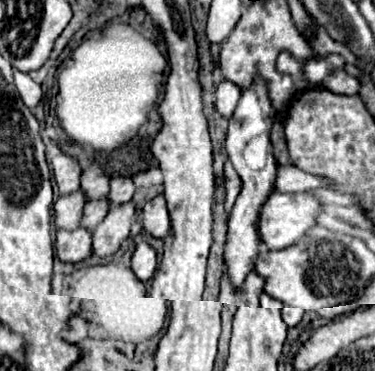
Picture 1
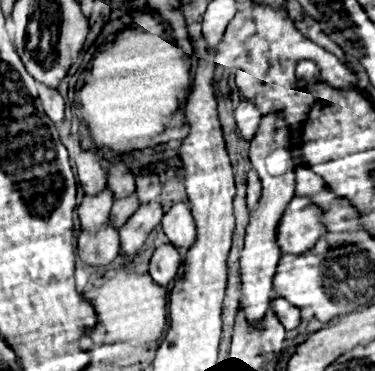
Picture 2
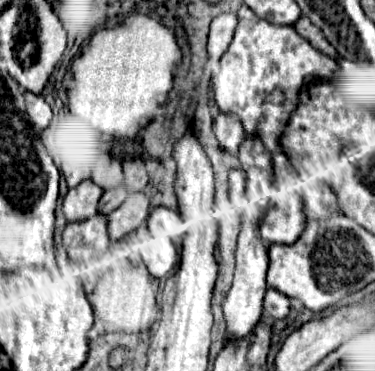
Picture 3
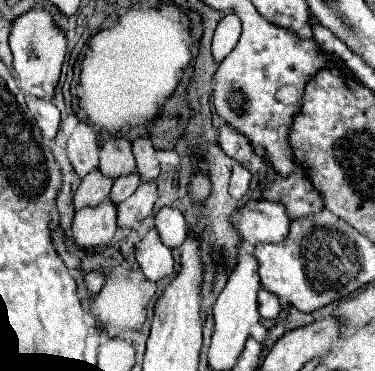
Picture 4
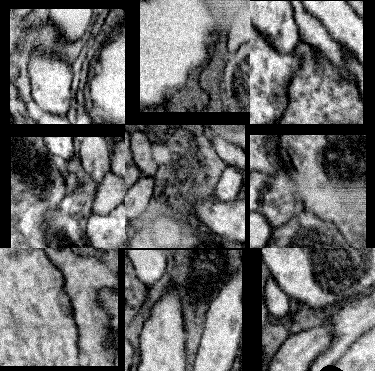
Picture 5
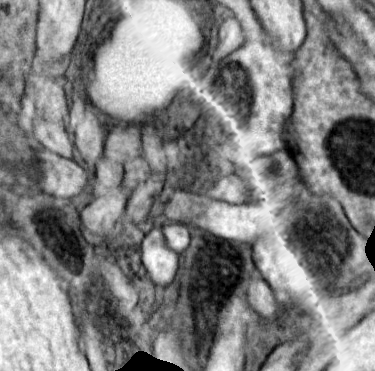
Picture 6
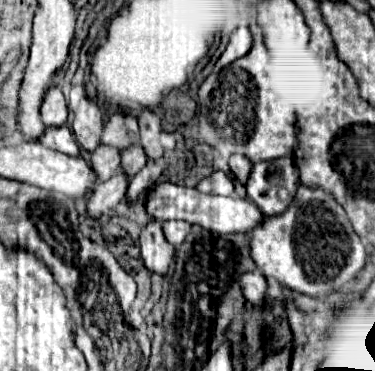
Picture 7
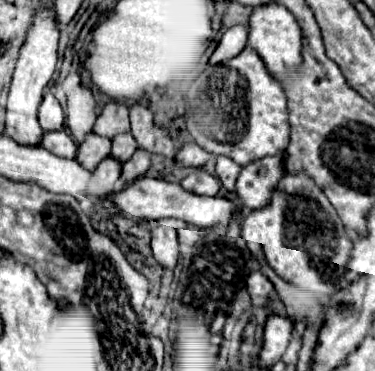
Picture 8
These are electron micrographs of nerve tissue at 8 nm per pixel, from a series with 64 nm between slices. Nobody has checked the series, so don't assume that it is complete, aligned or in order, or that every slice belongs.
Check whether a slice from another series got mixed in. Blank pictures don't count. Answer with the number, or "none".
none

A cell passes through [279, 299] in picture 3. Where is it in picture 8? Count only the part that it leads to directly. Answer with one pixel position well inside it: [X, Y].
[259, 285]

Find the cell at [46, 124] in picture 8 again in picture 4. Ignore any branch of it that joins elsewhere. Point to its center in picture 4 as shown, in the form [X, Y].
[39, 47]

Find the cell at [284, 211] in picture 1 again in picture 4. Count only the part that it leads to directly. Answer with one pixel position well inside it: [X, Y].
[257, 222]

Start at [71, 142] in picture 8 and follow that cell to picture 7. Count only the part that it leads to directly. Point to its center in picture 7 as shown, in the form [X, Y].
[60, 139]

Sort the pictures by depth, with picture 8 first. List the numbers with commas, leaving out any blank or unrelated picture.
8, 7, 6, 5, 4, 3, 2, 1

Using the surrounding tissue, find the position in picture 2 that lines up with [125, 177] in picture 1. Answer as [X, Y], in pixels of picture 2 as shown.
[147, 183]

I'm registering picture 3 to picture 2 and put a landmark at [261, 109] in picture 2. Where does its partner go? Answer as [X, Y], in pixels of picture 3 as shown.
[244, 107]

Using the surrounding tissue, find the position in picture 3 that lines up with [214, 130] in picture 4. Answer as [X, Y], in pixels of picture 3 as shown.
[208, 133]

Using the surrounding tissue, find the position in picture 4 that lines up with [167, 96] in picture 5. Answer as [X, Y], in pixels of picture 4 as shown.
[152, 108]

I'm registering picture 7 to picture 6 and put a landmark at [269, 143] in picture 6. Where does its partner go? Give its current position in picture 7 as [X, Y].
[272, 148]

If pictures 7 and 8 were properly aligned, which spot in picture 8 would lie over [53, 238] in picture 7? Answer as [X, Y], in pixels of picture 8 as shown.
[63, 241]

